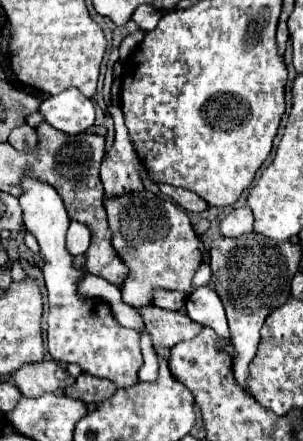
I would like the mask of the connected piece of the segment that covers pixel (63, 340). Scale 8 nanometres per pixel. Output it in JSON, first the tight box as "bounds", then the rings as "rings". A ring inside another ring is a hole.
{"bounds":[20,179,144,387],"rings":[[[24,179],[22,189],[24,193],[20,197],[20,207],[24,213],[24,225],[32,235],[36,235],[40,253],[44,255],[42,271],[50,303],[46,339],[52,359],[60,363],[78,363],[82,373],[110,379],[116,387],[132,387],[138,383],[138,371],[144,363],[138,331],[122,327],[104,299],[76,295],[78,283],[86,271],[74,267],[74,257],[66,249],[66,229],[70,219],[56,189],[36,179]]]}

